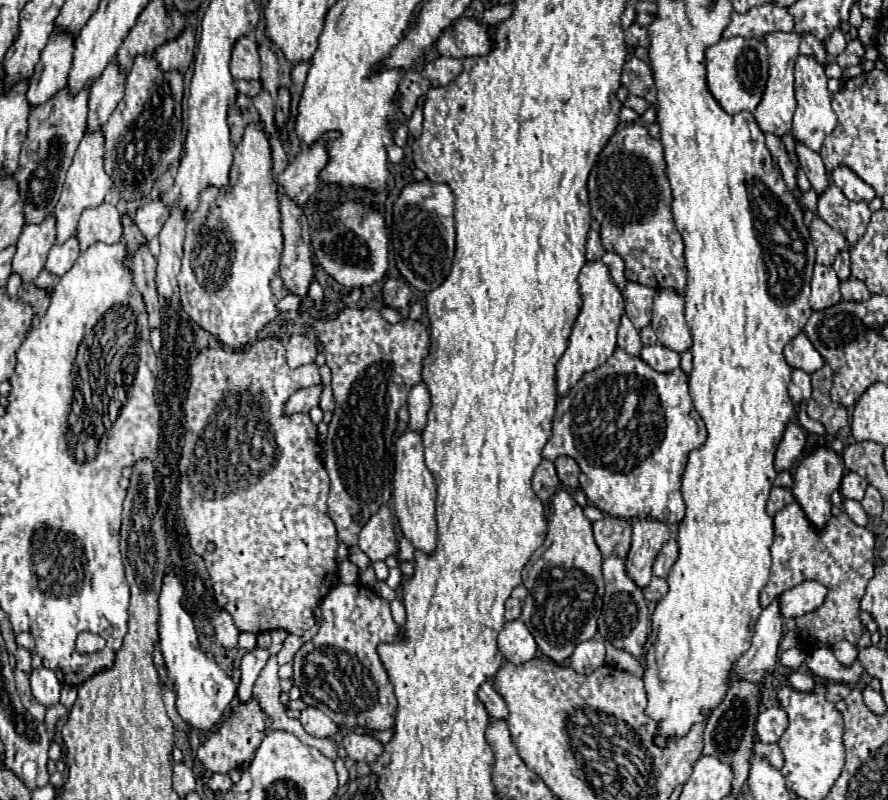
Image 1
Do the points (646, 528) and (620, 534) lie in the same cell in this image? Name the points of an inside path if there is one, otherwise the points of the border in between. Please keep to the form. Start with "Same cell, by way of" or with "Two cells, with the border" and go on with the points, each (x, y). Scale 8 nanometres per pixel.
Two cells, with the border (625, 561), (628, 557), (632, 543), (631, 537), (633, 530), (631, 527), (631, 522)

